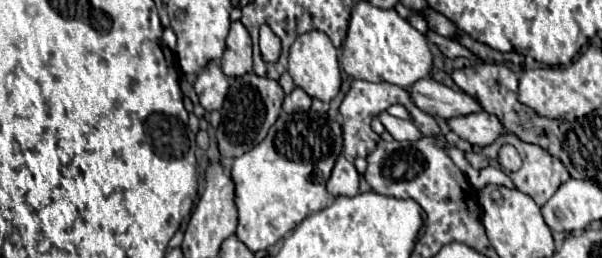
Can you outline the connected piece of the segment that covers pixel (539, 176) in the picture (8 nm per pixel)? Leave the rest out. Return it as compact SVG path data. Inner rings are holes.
M511 133L501 135L501 137L499 137L493 145L489 145L489 147L473 147L473 149L475 149L475 151L481 151L483 155L487 155L493 167L503 169L505 175L509 175L509 177L513 179L515 187L517 187L521 193L529 195L539 207L545 205L545 203L555 195L555 191L557 191L563 183L567 183L567 181L571 179L571 175L567 175L567 167L563 167L561 159L555 159L553 155L549 155L547 151L543 151L543 147L535 147L535 145L531 145L531 143L523 143L519 137L515 137L515 135L511 135ZM503 145L513 145L513 147L519 151L521 161L523 161L523 165L521 165L519 171L507 171L507 169L503 169L503 167L499 165L497 155L499 155L499 149L501 149Z

